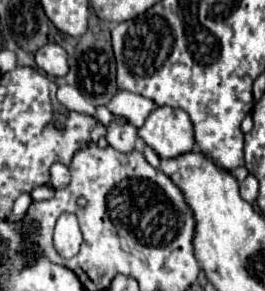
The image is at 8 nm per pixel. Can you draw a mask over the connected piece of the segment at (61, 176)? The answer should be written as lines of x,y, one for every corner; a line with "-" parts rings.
54,163
50,169
50,183
54,189
62,189
70,183
70,171
62,163

